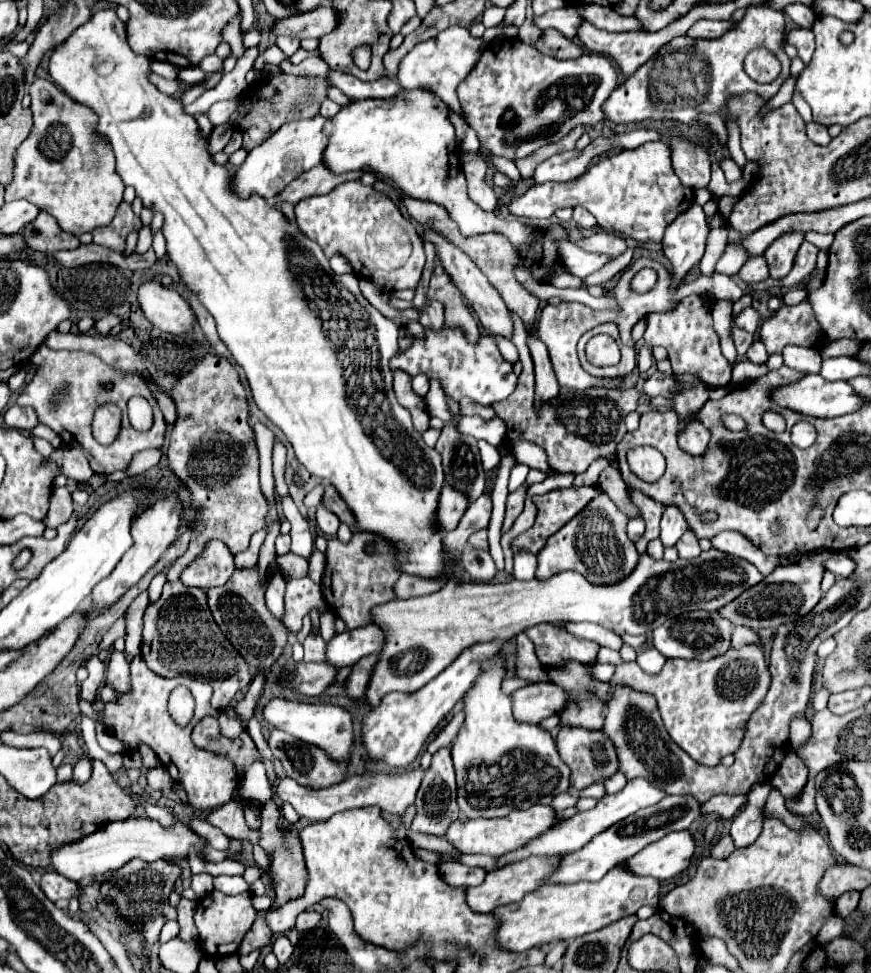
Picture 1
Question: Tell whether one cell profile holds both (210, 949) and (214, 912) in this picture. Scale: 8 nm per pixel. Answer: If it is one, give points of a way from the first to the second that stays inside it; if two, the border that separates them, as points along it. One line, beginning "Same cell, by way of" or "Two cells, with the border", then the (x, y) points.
Same cell, by way of (211, 930)

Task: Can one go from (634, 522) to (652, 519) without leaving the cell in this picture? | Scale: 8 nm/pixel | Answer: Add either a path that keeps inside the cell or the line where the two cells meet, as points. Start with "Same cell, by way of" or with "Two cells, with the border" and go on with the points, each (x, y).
Two cells, with the border (636, 542), (639, 539), (641, 539), (641, 537), (643, 537), (646, 531), (645, 520), (643, 519), (643, 517), (641, 517)

